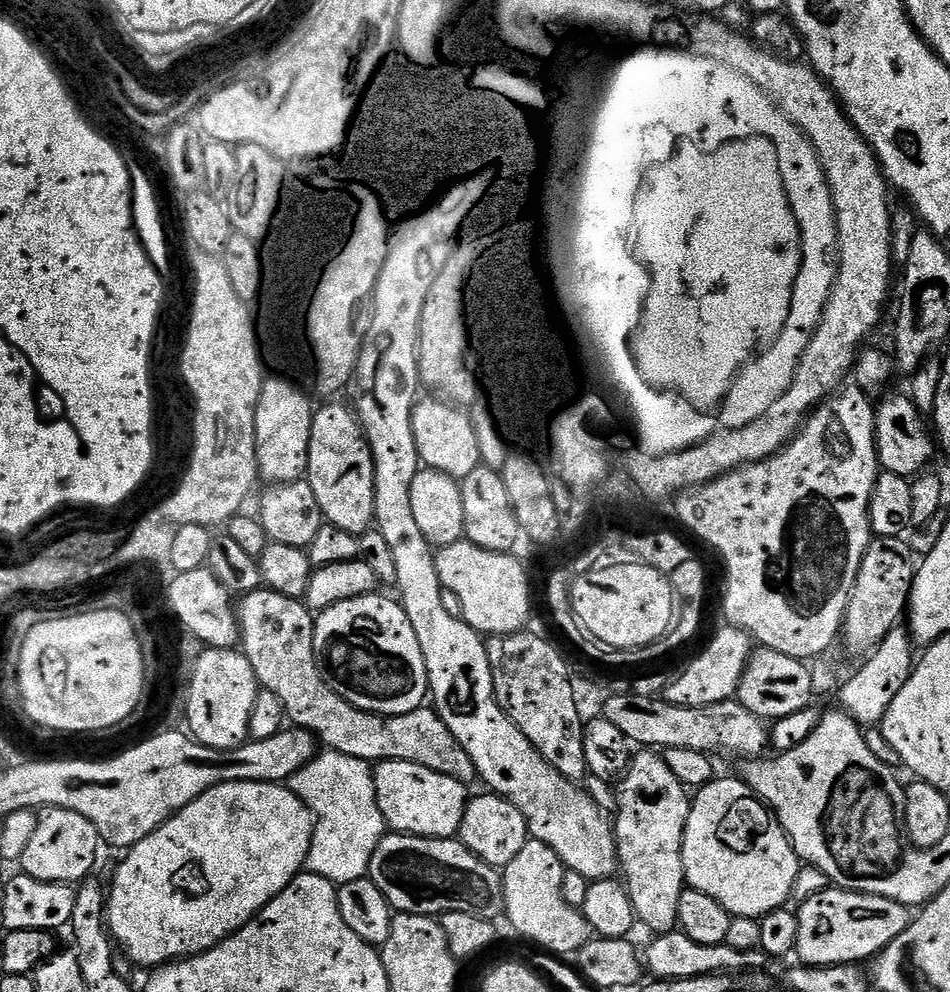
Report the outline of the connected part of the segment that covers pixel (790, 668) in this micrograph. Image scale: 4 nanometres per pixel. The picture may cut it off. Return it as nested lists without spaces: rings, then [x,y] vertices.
[[[761,647],[753,651],[749,658],[740,685],[736,688],[736,696],[742,707],[765,722],[775,722],[790,714],[798,714],[798,710],[809,707],[814,700],[812,669],[805,661],[790,658],[790,654],[778,654],[778,650]]]

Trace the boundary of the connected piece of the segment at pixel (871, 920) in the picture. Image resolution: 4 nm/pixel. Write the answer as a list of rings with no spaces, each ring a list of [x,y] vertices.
[[[829,886],[822,894],[814,894],[814,898],[803,901],[799,905],[796,917],[798,918],[798,942],[795,955],[800,956],[799,963],[810,968],[825,968],[835,964],[860,964],[864,960],[871,961],[880,955],[881,950],[887,948],[898,934],[908,929],[910,923],[909,905],[899,904],[890,898],[871,896],[861,892],[848,892],[844,888]]]

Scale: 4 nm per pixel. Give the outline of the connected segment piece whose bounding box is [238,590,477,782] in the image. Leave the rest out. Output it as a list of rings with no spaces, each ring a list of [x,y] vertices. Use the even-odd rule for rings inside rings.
[[[261,590],[249,592],[238,604],[238,623],[240,626],[239,643],[242,645],[244,657],[254,666],[259,687],[270,694],[278,694],[284,704],[284,715],[297,728],[312,733],[325,749],[341,752],[350,758],[379,762],[381,760],[401,760],[414,762],[418,766],[426,766],[435,772],[446,774],[455,780],[465,782],[477,779],[476,767],[470,762],[466,750],[446,730],[446,722],[431,706],[415,708],[410,714],[401,716],[379,716],[376,712],[364,712],[346,702],[320,676],[314,654],[314,630],[316,622],[307,604],[299,599],[284,596],[280,592]]]

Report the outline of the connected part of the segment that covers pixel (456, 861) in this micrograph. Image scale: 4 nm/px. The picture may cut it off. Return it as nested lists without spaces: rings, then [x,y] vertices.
[[[388,834],[380,841],[380,844],[374,850],[372,861],[368,867],[368,876],[382,890],[382,894],[388,900],[388,905],[396,912],[405,912],[406,914],[418,914],[419,916],[441,917],[446,912],[461,912],[462,914],[474,914],[478,918],[486,918],[495,921],[496,915],[504,912],[504,882],[501,873],[497,869],[490,867],[486,862],[479,860],[466,845],[461,844],[459,839],[449,838],[446,840],[434,840],[430,836],[406,836],[403,834]]]

